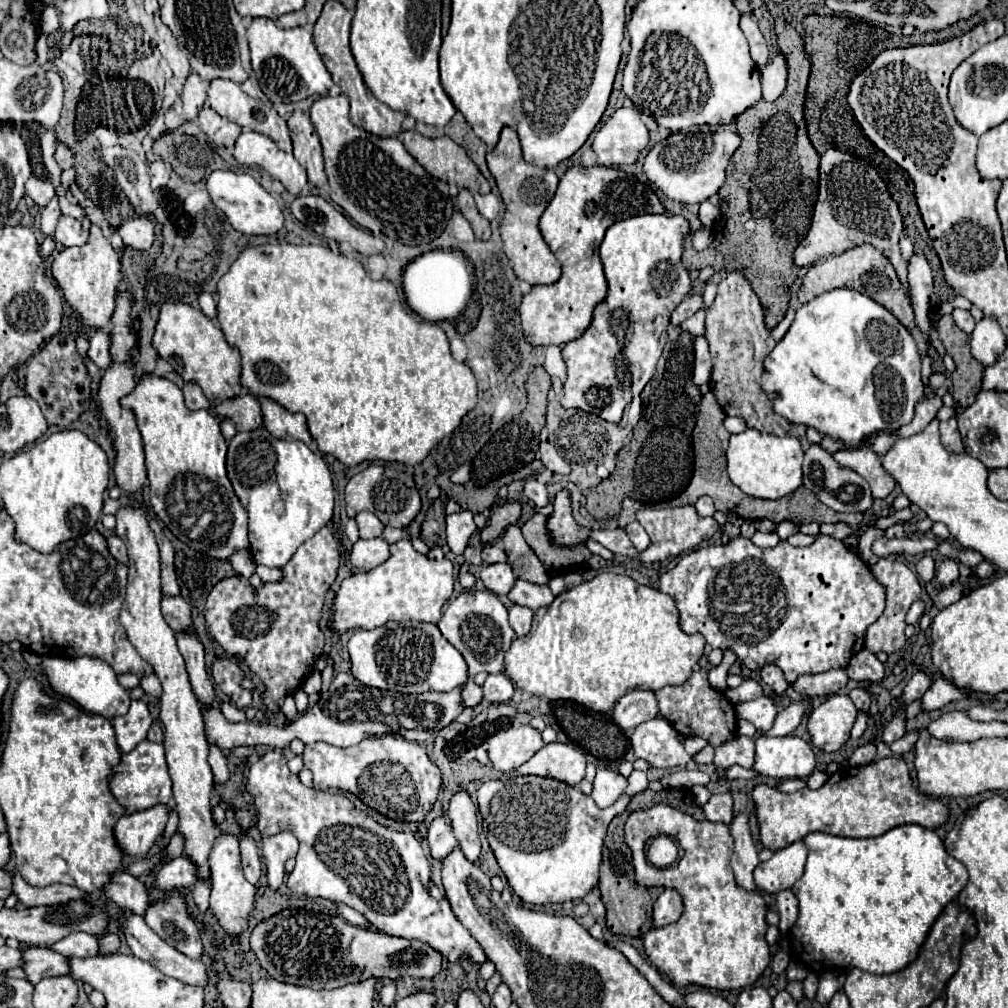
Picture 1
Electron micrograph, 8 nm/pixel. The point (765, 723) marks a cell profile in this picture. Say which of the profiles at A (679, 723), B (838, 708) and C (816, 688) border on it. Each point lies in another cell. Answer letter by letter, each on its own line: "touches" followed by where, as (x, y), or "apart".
A: touches (735, 711)
B: apart
C: apart

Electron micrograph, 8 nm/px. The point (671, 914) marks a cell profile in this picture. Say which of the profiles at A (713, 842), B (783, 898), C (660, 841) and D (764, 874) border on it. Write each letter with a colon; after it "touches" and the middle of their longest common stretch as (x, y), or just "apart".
A: touches (682, 907)
B: apart
C: apart
D: apart

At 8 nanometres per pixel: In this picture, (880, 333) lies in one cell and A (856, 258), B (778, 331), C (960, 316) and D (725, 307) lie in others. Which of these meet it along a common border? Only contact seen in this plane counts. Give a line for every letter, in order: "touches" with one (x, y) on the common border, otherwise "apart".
A: touches (879, 305)
B: touches (789, 326)
C: apart
D: touches (765, 392)

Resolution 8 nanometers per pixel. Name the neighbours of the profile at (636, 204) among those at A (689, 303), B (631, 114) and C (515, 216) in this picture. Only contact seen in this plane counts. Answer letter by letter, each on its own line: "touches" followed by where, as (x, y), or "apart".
A: apart
B: touches (607, 166)
C: touches (547, 243)

